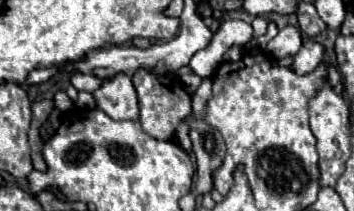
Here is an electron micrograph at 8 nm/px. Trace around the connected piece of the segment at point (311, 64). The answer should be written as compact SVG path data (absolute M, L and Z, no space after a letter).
M305 40L301 50L295 54L295 62L291 64L291 68L297 74L309 74L319 66L319 62L323 62L323 58L325 58L325 46L315 40Z

